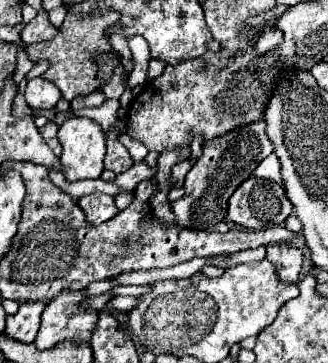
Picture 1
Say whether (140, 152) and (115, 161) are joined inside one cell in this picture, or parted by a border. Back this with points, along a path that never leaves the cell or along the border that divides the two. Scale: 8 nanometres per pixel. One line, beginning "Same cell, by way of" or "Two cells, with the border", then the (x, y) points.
Two cells, with the border (120, 133), (120, 142), (129, 150), (134, 164)

